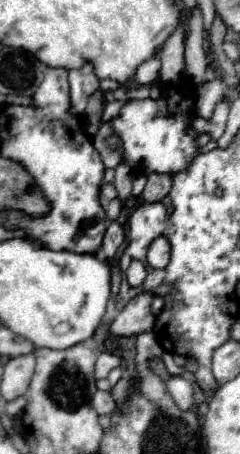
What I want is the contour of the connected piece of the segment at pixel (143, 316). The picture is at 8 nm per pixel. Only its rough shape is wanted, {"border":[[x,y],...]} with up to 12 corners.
{"border":[[140,294],[110,324],[112,338],[150,332],[152,294]]}

